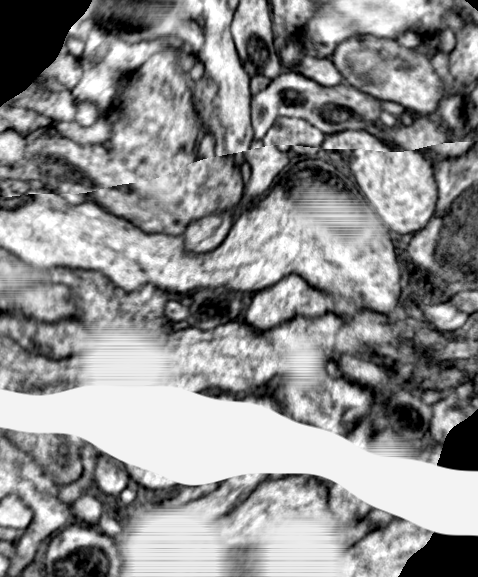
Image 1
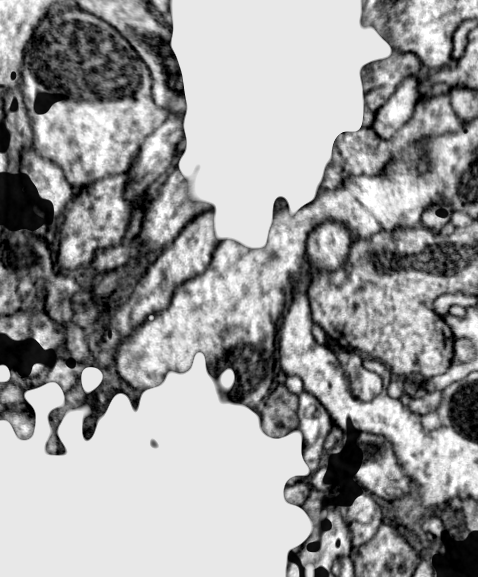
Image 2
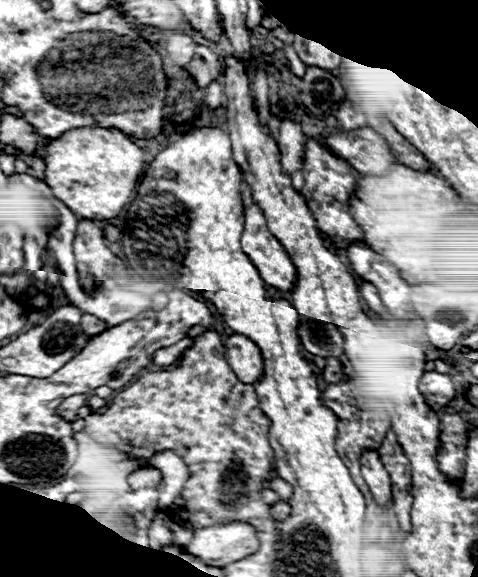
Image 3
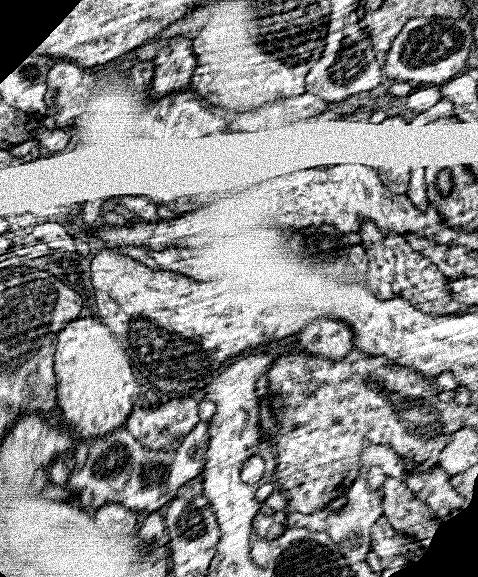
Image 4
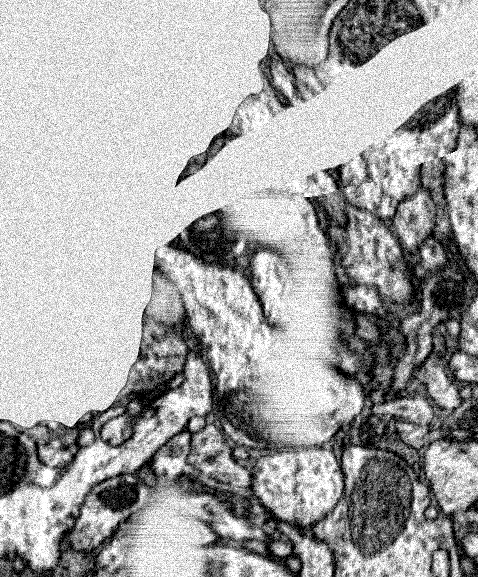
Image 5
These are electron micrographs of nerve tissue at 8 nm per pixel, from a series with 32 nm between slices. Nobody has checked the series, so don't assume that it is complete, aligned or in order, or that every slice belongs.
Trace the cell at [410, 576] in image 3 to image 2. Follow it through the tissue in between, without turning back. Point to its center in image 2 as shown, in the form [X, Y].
[461, 38]

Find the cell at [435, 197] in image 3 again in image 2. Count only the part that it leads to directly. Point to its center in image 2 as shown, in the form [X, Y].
[84, 96]

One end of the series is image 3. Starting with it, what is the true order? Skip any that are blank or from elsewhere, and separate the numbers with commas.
3, 1, 4, 5, 2

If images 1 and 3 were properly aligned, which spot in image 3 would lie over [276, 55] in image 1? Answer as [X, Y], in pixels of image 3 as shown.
[50, 317]

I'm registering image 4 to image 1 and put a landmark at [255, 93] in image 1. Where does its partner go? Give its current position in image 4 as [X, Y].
[198, 473]

